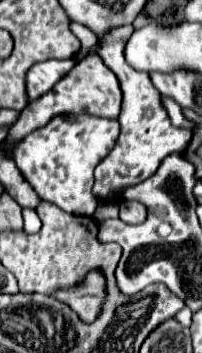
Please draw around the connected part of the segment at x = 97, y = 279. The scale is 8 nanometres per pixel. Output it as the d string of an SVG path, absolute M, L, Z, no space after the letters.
M94 268L84 276L82 282L66 288L56 290L52 296L66 306L70 306L78 318L86 324L93 323L99 316L101 306L107 296L106 277L100 268Z

